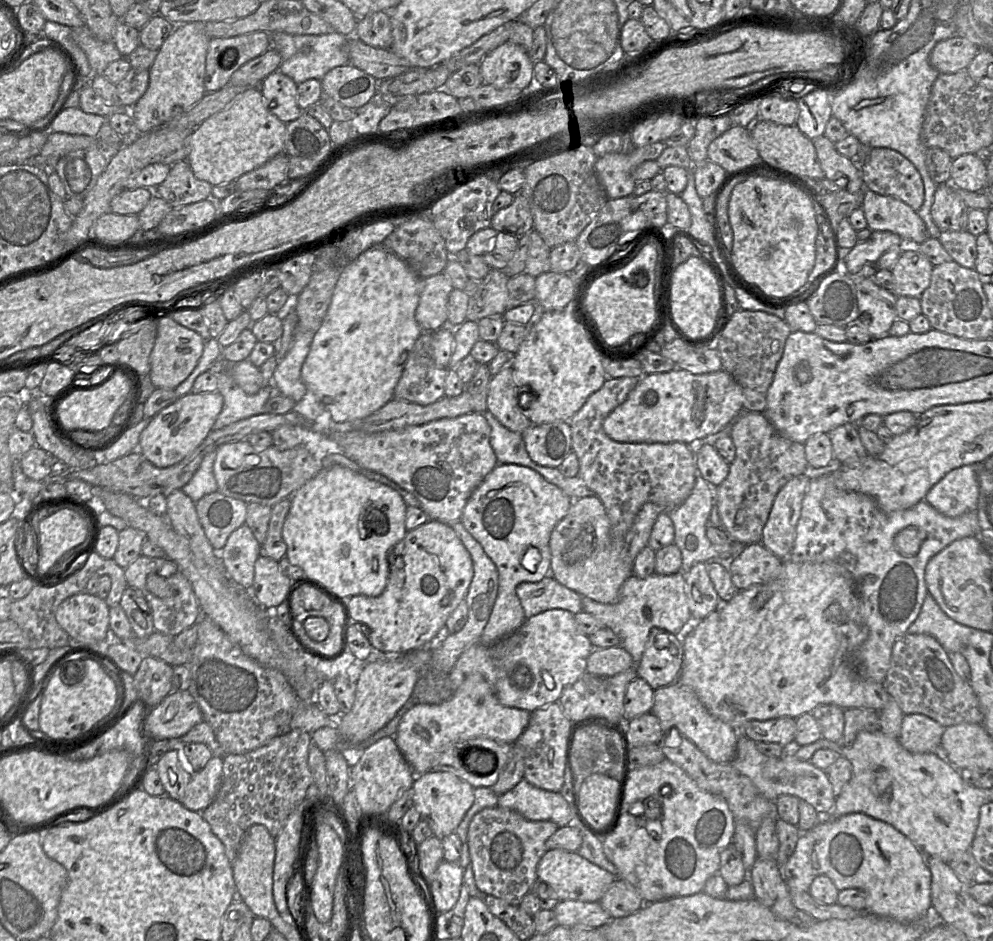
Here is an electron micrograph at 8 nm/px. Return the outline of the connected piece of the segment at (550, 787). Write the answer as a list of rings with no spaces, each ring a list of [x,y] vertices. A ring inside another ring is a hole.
[[[554,702],[530,714],[528,726],[516,740],[524,757],[524,779],[533,786],[551,792],[560,792],[567,772],[566,755],[573,721],[564,714],[561,705]]]

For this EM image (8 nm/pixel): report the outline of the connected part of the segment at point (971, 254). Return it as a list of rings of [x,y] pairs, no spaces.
[[[943,231],[938,239],[953,261],[965,268],[974,269],[977,257],[976,236],[968,231]]]

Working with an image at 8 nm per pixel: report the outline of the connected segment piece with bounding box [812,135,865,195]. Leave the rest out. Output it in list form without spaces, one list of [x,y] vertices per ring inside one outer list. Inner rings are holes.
[[[823,135],[812,139],[812,142],[825,178],[850,193],[864,191],[865,195],[865,184],[859,165],[839,154],[835,144]]]

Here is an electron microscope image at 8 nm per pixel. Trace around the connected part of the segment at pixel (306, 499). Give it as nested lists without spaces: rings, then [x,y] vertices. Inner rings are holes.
[[[332,466],[324,468],[293,494],[290,510],[285,518],[282,537],[287,545],[286,558],[292,565],[300,567],[306,576],[326,585],[342,597],[364,595],[379,596],[385,589],[389,575],[389,550],[404,539],[407,505],[401,495],[393,488],[376,480],[354,472],[346,467]],[[369,510],[380,510],[386,517],[386,532],[370,532],[367,537],[362,532],[362,525],[367,524]],[[374,559],[378,560],[378,569],[373,569]]]

